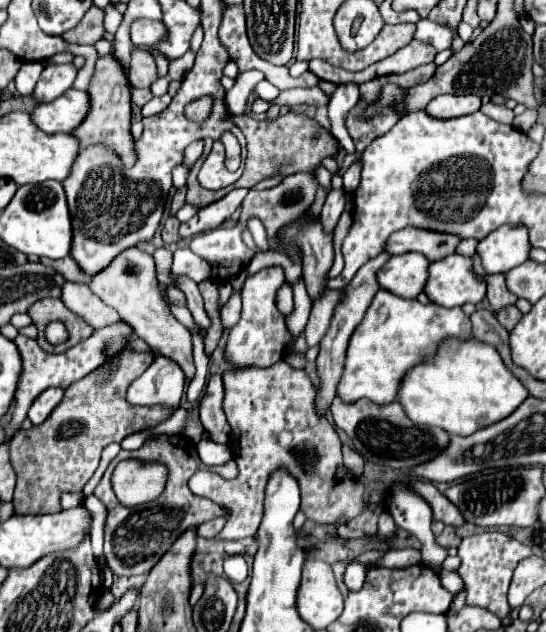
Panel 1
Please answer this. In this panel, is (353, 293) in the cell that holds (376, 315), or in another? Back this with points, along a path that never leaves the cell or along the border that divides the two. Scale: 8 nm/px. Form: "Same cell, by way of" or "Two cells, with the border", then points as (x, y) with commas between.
Two cells, with the border (348, 343), (351, 332), (354, 332), (354, 329), (362, 322), (370, 303), (372, 303), (372, 299), (374, 299), (374, 295), (381, 288)

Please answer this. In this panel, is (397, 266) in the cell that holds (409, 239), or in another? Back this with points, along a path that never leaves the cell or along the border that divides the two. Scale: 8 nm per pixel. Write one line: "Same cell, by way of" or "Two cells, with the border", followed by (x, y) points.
Two cells, with the border (391, 256), (403, 255), (409, 252), (416, 252), (425, 255), (426, 259), (429, 259), (431, 262)

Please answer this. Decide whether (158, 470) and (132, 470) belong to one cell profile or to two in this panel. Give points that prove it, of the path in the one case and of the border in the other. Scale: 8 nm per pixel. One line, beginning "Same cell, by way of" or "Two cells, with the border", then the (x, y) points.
Same cell, by way of (145, 474)

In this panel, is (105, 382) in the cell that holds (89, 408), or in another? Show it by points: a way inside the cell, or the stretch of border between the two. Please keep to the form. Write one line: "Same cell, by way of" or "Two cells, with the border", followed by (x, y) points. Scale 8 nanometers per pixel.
Same cell, by way of (99, 397)

